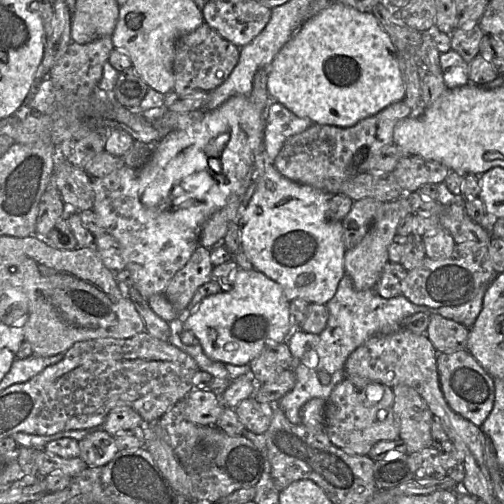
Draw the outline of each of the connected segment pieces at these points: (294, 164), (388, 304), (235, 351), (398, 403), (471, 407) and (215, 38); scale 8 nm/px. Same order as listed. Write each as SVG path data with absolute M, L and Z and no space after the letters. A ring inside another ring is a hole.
M399 101L350 127L313 124L286 140L274 160L274 167L289 180L317 189L324 189L324 182L328 180L351 179L369 171L369 161L382 148L393 144L395 126L412 112L404 101Z
M344 273L334 296L325 304L328 309L327 325L323 331L318 334L304 332L297 329L288 342L291 355L299 359L299 364L294 370L296 375L295 386L278 400L279 407L285 413L287 419L293 424L301 424L301 409L312 398L322 398L327 400L336 384L345 378L344 366L349 355L368 338L374 335L391 334L402 328L402 319L417 312L428 312L433 310L426 306L419 306L409 301L403 295L393 298L384 298L379 295L375 288L367 290L356 290L351 277ZM308 350L314 350L318 355L318 363L314 368L309 368L303 363L303 358Z
M239 268L229 282L227 290L206 297L189 316L180 314L179 318L184 330L193 332L211 360L249 364L264 349L284 342L291 328L290 301L279 283L256 269Z
M397 385L392 389L393 412L399 426L399 439L405 443L408 454L431 447L433 414L425 400L407 385Z
M467 349L453 353L438 353L436 364L439 383L449 406L456 413L481 427L494 405L495 384L493 378Z
M203 23L194 31L177 39L174 46L173 92L187 96L195 92L210 92L220 86L236 66L240 48L224 39L208 24Z

